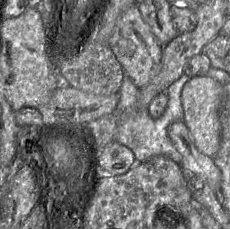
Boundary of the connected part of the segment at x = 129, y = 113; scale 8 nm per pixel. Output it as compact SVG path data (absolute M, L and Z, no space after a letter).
M124 73L124 79L118 91L119 101L113 112L117 132L114 141L117 141L128 147L134 154L137 162L146 161L154 156L165 156L176 163L180 164L181 154L173 145L168 135L168 127L176 121L183 121L183 108L181 103L181 92L185 83L190 78L182 74L178 80L173 82L166 90L168 95L168 104L165 112L159 118L152 118L149 115L148 109L140 108L138 105L139 88L134 84L132 79Z

